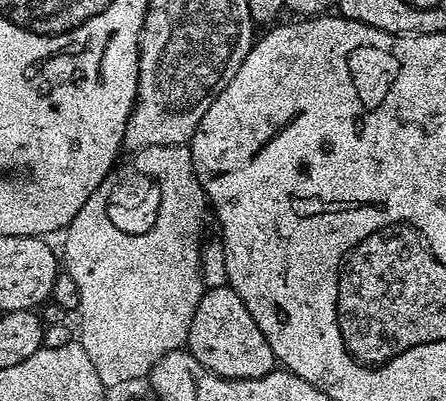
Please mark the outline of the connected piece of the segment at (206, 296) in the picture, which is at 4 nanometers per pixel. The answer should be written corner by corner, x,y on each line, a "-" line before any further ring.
229,286
204,291
201,302
197,302
193,322
189,322
185,348
201,362
201,366
230,380
261,378
277,368
273,350
269,350
269,342
265,342
265,334
261,334
257,322
253,322
253,314
245,310
245,302
241,302

